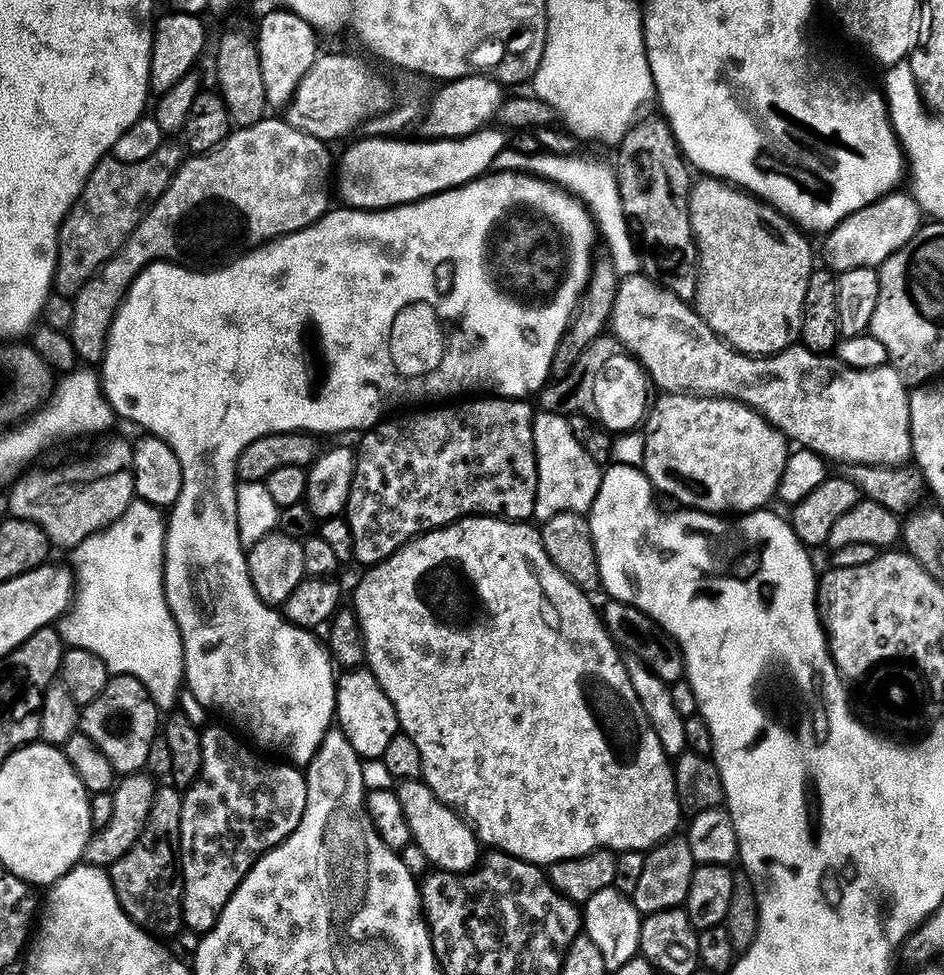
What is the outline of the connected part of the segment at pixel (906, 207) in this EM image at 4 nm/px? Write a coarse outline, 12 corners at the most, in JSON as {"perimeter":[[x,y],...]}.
{"perimeter":[[911,194],[883,196],[827,233],[836,274],[879,269],[920,235]]}

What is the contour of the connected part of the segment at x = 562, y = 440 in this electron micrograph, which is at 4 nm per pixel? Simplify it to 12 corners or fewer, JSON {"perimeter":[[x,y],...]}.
{"perimeter":[[564,414],[534,420],[537,521],[591,513],[606,484]]}

